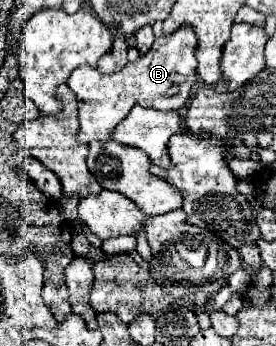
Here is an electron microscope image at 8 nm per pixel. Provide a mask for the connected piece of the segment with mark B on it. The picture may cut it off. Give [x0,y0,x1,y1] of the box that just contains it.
[67,30,195,144]

